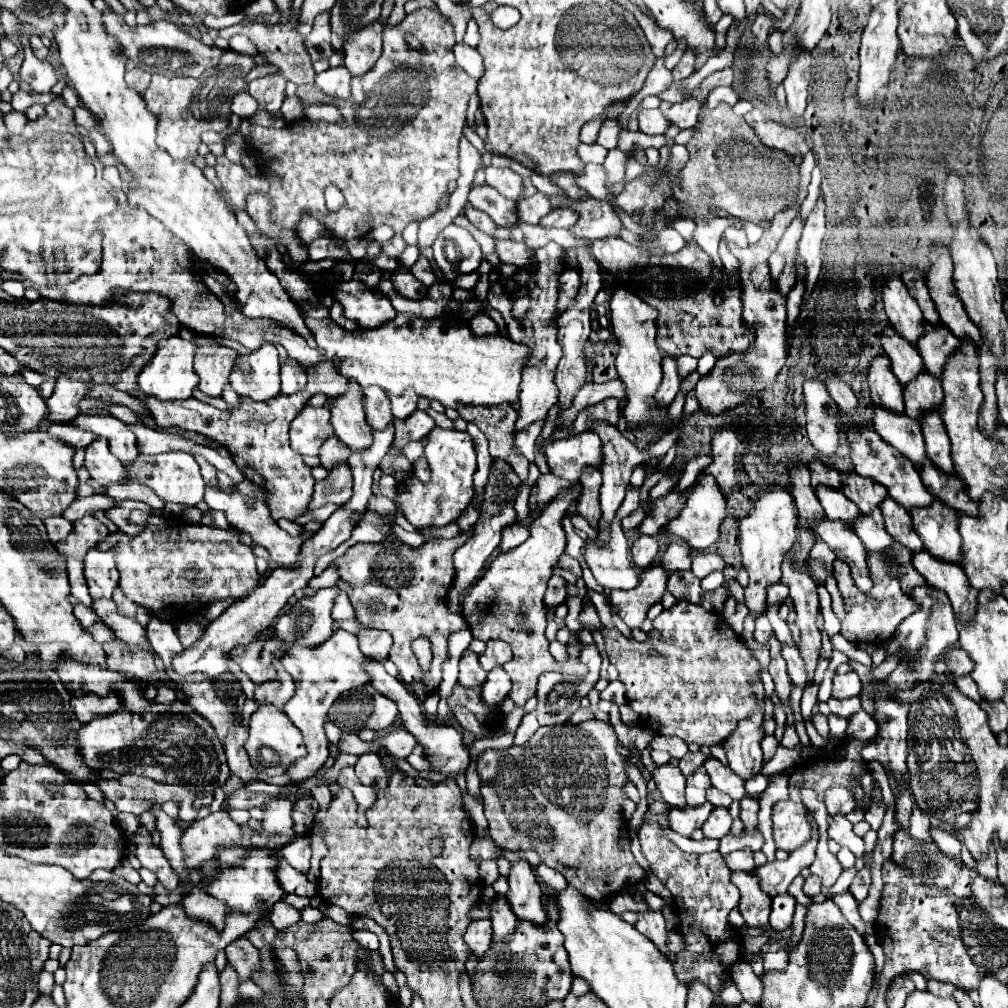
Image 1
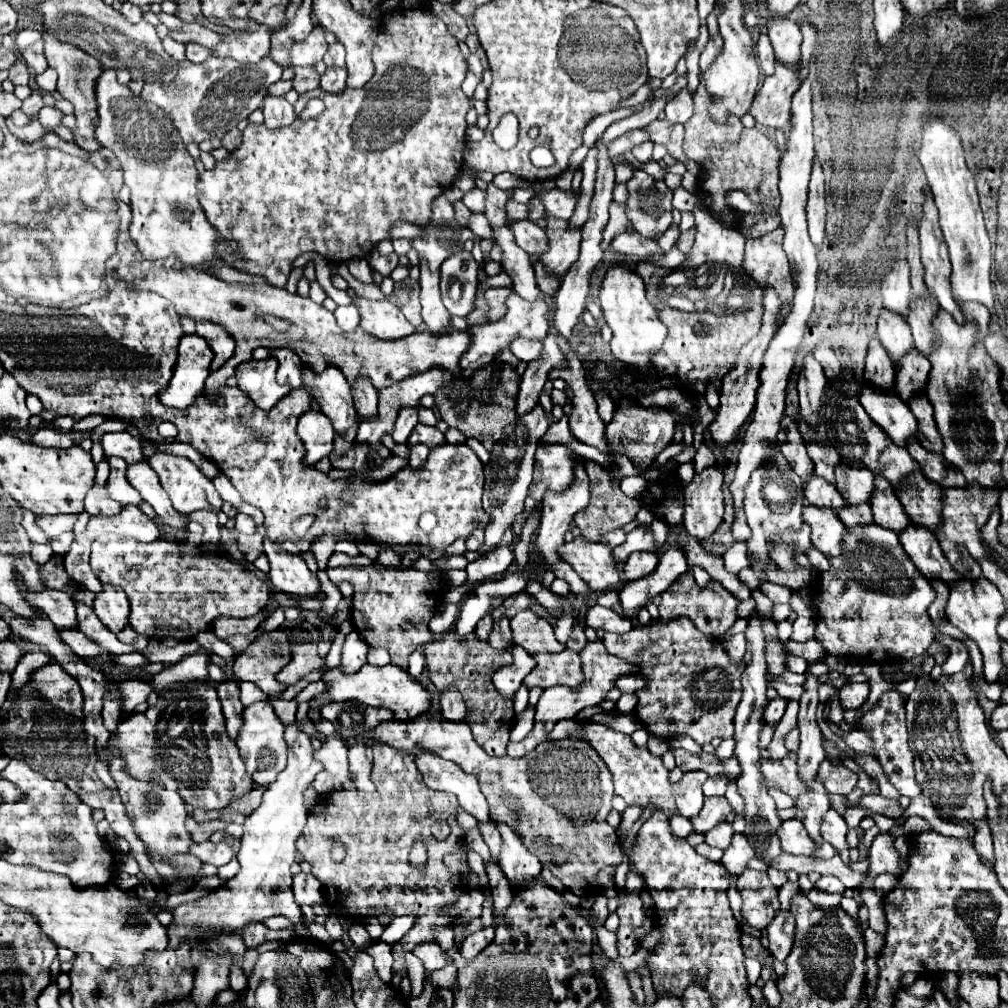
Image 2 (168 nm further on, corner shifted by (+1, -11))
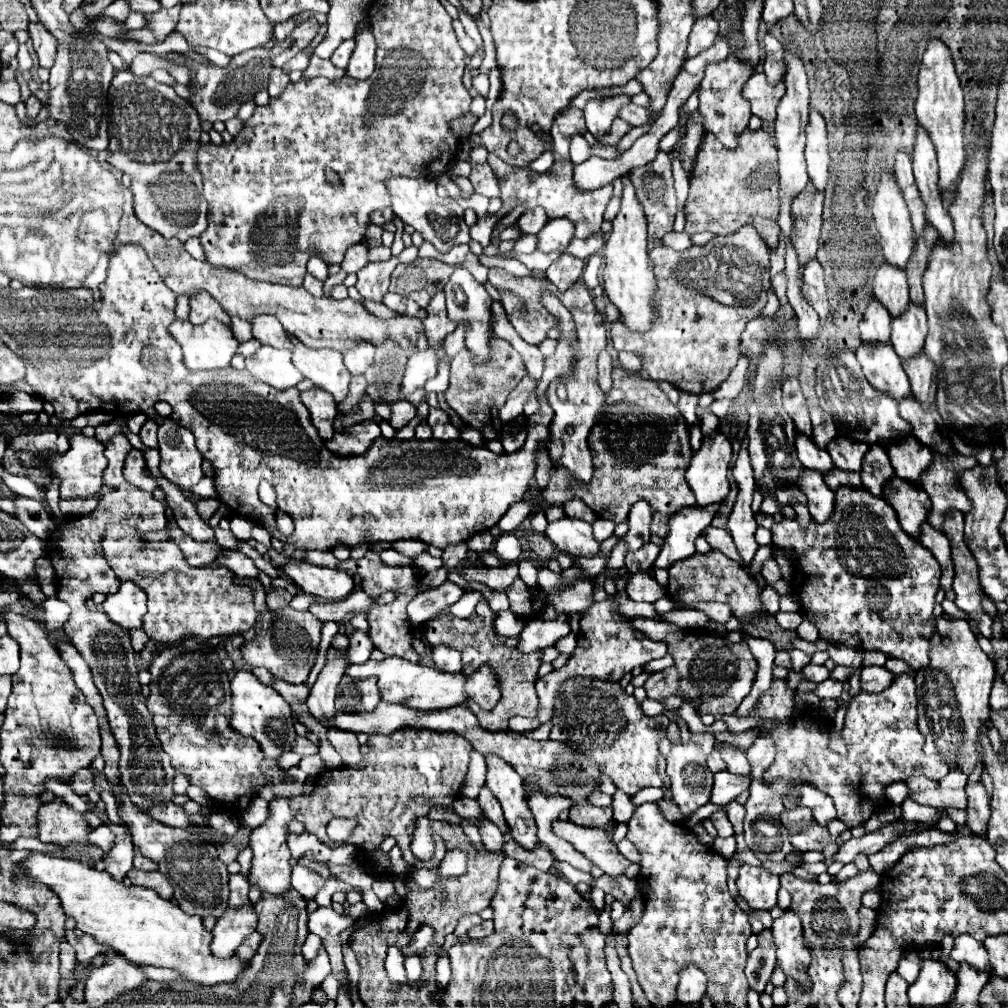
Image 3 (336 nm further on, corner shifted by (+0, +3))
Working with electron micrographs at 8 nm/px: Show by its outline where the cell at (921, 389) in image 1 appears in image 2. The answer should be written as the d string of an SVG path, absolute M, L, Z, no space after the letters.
M911 348L899 362L895 362L895 390L903 400L919 394L927 386L931 364L925 354Z

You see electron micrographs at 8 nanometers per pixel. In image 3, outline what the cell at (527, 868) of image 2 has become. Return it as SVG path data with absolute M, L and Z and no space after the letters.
M488 756L486 764L488 764L486 786L498 798L504 810L504 818L510 828L512 840L526 850L536 848L538 846L536 824L520 776L514 772L512 766L504 764L504 760L500 760L498 756Z

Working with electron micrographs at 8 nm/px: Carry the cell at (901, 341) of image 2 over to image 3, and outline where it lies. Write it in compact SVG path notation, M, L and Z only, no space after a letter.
M882 264L874 276L874 298L884 304L892 318L898 318L910 304L906 274L890 264Z

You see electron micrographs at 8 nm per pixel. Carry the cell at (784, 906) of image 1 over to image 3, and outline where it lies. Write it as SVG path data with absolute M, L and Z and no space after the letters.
M786 910L778 920L774 920L772 934L776 942L778 964L782 966L784 974L798 980L804 988L810 988L806 974L808 948L804 948L800 918L792 910Z

